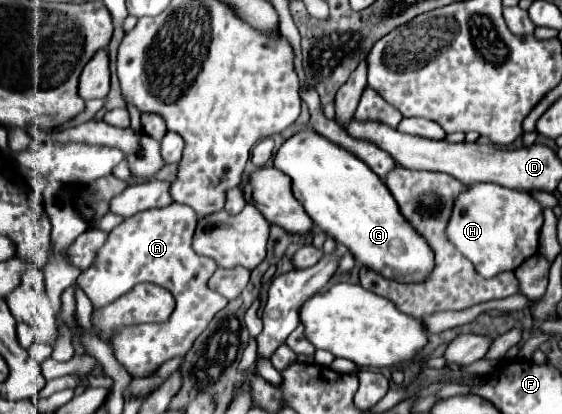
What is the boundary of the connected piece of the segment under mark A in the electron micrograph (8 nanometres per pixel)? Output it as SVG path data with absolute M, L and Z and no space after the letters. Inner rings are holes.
M180 203L136 213L136 217L124 219L108 233L108 241L100 247L100 253L96 253L96 261L78 277L78 285L88 295L94 311L110 305L114 299L144 281L166 287L174 295L175 309L166 323L120 327L108 341L116 361L126 369L132 369L134 377L148 377L162 363L174 357L182 359L196 337L200 337L200 333L208 327L212 317L228 305L220 293L208 289L208 277L212 277L218 267L216 261L198 255L192 249L196 223L198 217L194 209Z

